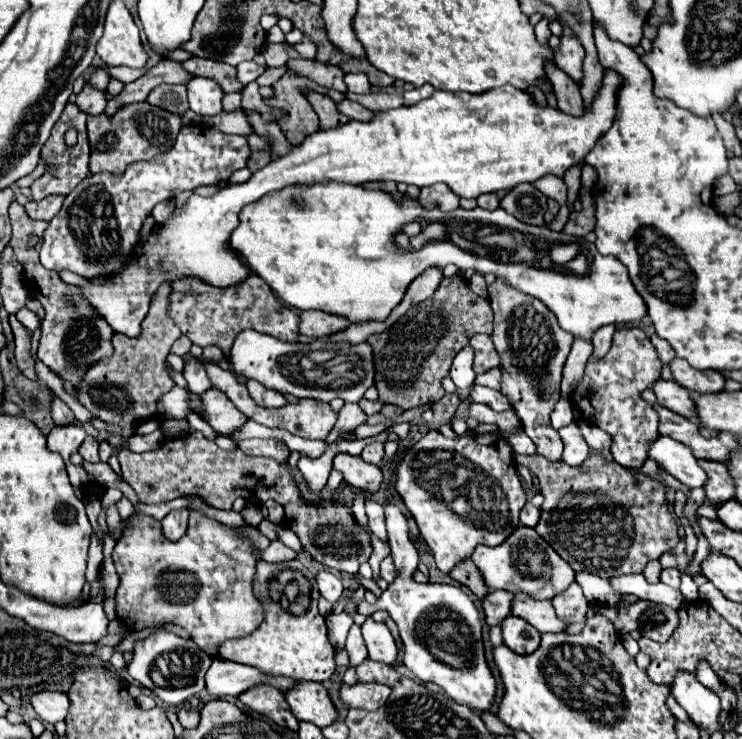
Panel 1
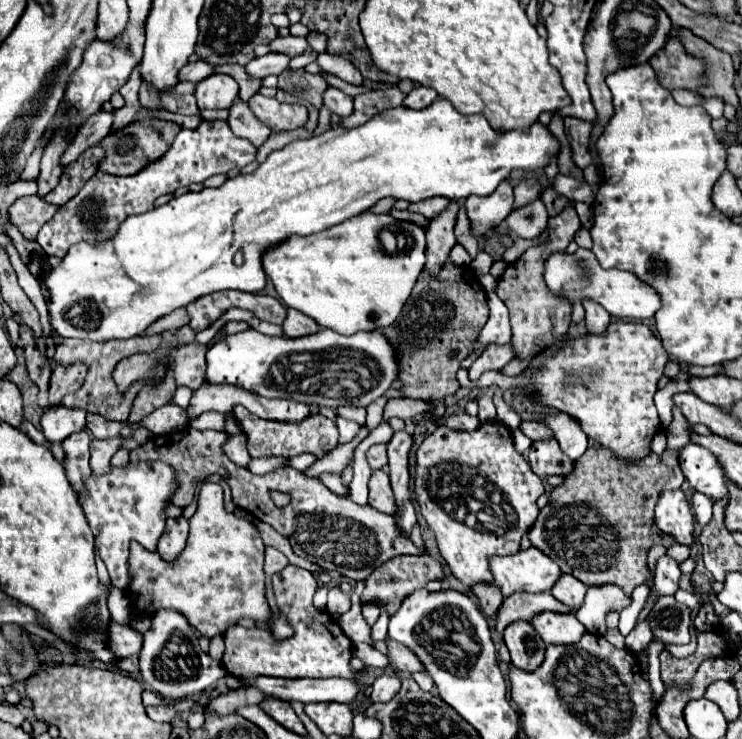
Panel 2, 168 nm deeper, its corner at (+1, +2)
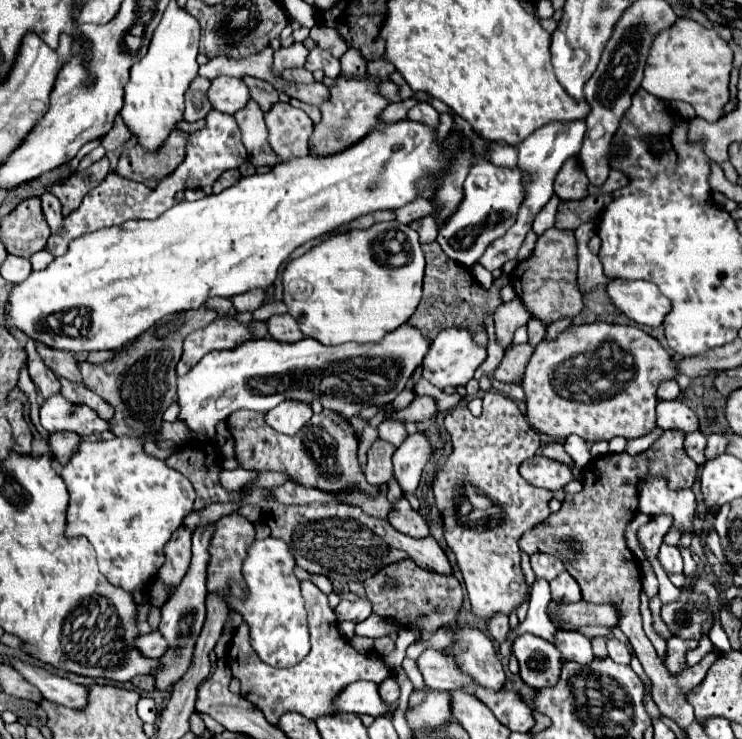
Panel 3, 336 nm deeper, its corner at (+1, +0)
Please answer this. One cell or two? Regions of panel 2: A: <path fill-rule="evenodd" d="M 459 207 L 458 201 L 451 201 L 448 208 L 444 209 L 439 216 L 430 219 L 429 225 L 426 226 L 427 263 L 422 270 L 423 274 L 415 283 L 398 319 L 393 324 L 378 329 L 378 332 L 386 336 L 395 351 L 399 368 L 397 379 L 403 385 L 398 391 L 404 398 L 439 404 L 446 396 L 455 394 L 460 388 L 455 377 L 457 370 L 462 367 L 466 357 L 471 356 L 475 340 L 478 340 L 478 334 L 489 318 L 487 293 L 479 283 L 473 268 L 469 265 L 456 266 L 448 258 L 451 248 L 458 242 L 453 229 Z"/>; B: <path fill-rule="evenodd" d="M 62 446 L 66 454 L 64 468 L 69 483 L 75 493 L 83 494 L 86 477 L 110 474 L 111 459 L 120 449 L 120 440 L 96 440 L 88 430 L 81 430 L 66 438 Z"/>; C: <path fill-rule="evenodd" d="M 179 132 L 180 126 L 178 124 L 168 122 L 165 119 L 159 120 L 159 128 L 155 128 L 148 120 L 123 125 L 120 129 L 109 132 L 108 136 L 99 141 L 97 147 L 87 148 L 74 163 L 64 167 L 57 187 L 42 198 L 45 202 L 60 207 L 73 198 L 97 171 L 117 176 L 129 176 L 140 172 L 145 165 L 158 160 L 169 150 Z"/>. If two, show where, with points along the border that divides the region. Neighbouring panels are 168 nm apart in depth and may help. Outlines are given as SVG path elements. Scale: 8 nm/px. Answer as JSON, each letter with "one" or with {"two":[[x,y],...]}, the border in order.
{"A":{"two":[[448,259],[434,276],[423,274]]},"B":{"two":[[93,438],[89,442],[89,467],[92,473]]},"C":{"two":[[98,144],[103,151],[97,165],[98,170]]}}

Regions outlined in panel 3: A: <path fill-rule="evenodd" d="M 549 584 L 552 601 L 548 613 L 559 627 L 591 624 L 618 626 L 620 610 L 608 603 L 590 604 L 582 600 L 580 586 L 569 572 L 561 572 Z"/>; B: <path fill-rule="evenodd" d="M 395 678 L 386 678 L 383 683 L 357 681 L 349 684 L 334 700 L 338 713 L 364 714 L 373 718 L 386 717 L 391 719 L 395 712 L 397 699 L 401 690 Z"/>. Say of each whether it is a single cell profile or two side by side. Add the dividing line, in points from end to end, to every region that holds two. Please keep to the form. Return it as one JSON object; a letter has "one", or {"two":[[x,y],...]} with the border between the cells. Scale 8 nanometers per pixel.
{"A":{"two":[[581,600],[573,602],[552,601]]},"B":{"two":[[378,685],[377,691],[380,698],[389,704],[395,705]]}}

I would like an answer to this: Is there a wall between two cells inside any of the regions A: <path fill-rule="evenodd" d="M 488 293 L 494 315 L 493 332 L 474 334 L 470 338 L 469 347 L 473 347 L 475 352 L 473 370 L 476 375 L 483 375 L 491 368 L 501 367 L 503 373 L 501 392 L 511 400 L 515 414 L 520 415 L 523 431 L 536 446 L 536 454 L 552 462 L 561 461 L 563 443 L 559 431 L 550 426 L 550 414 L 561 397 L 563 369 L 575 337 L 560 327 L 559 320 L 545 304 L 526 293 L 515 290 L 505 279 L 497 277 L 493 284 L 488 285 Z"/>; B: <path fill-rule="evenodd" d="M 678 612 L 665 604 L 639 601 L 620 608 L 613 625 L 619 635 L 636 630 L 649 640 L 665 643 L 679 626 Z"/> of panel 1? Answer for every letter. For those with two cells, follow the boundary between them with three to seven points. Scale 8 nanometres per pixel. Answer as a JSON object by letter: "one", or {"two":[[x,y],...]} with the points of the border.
{"A":{"two":[[490,334],[491,341],[500,358],[501,366]]},"B":"one"}

